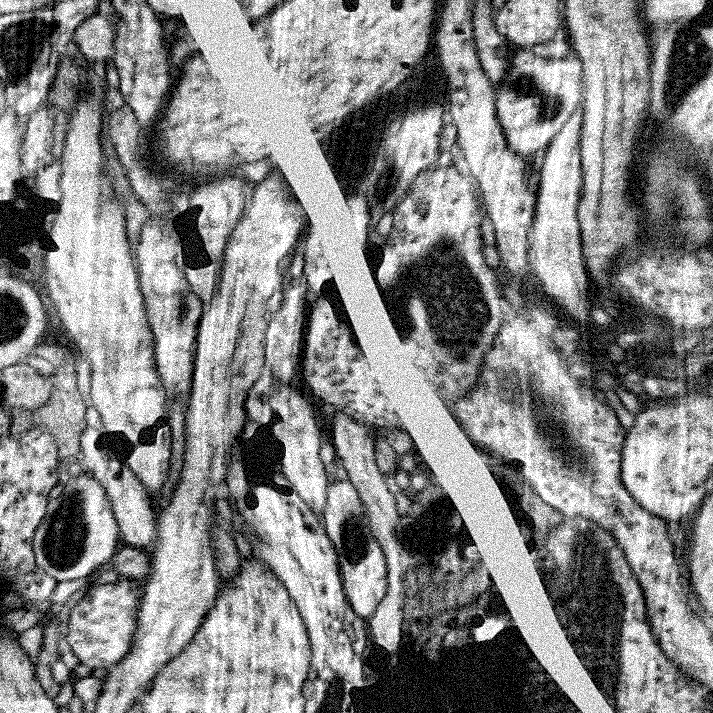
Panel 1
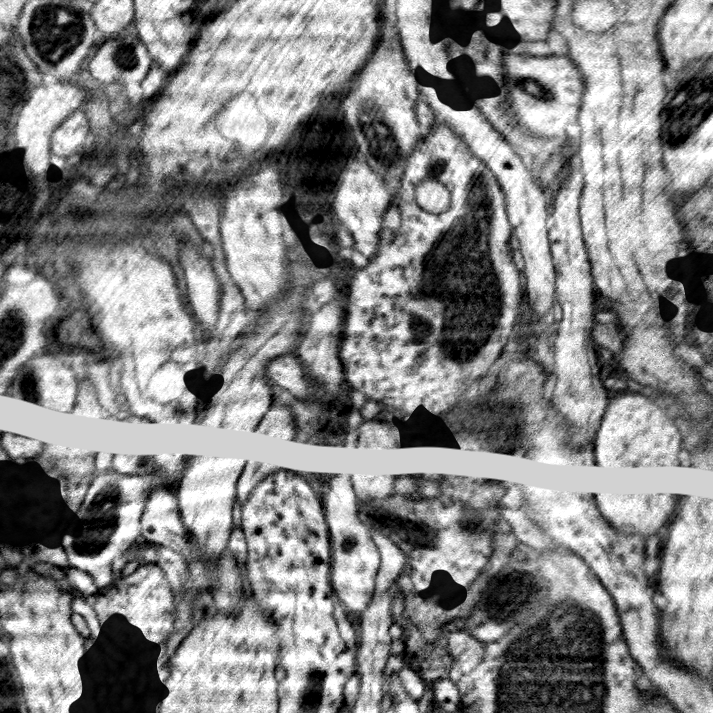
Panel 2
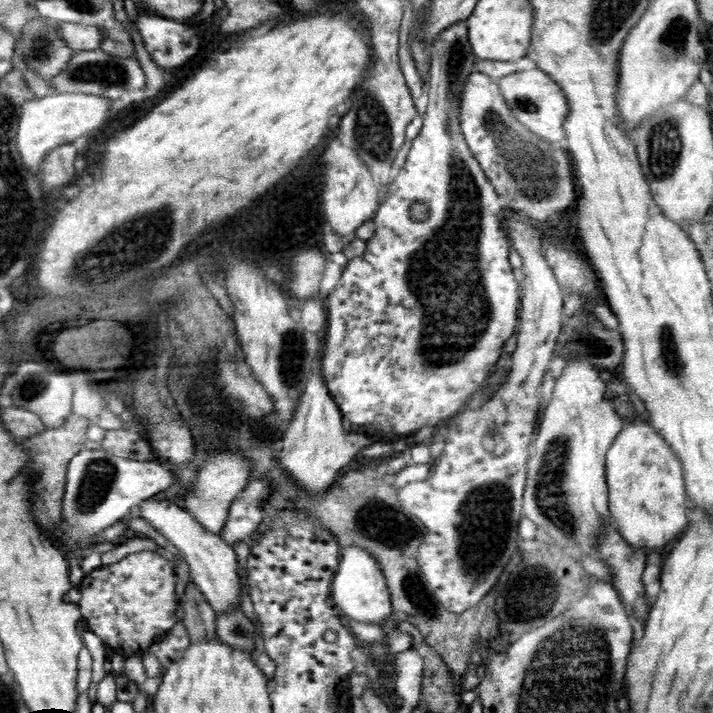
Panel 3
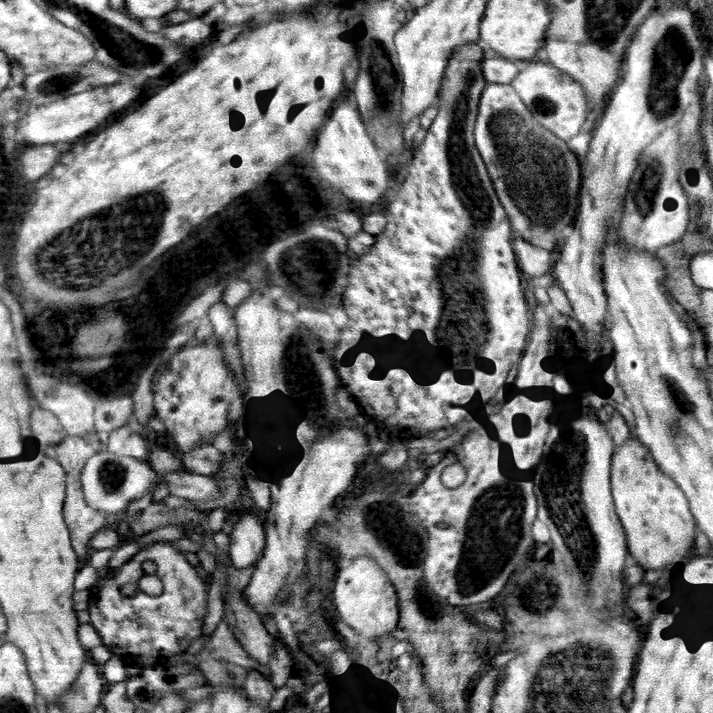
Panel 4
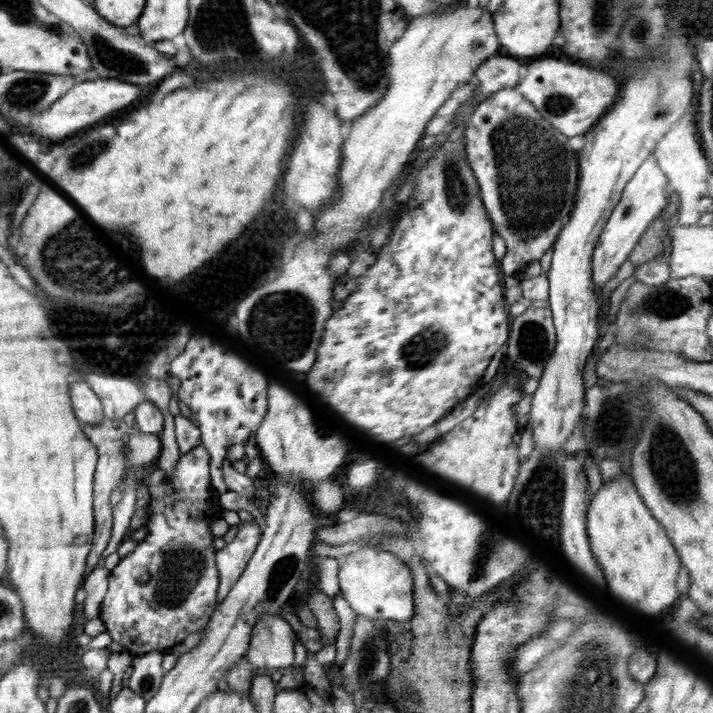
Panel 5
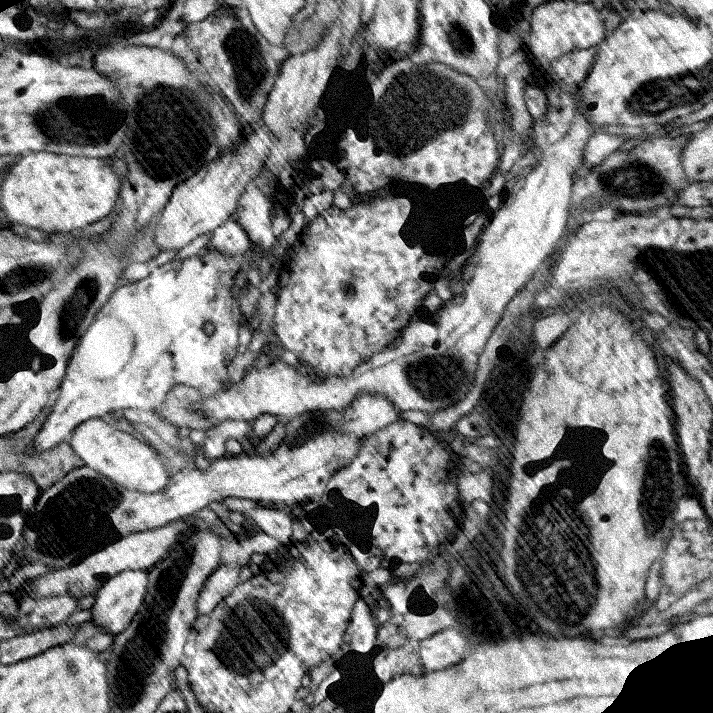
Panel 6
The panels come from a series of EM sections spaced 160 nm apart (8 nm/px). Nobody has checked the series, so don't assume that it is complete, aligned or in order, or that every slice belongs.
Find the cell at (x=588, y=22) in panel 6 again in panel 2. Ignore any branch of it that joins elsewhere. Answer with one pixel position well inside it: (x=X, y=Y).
(x=516, y=14)

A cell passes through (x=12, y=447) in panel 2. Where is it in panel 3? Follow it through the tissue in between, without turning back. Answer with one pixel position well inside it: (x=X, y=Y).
(x=22, y=423)

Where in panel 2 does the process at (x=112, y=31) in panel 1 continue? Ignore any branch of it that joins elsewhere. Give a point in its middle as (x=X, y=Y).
(x=114, y=15)

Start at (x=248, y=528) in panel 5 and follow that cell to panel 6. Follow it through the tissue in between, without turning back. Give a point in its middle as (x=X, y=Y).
(x=220, y=581)

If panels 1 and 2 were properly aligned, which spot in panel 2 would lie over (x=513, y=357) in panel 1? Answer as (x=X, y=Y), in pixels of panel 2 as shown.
(x=513, y=348)

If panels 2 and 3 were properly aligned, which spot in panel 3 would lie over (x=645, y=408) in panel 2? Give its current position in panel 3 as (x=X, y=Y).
(x=656, y=427)

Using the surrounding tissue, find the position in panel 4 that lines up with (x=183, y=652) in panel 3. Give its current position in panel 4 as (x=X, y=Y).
(x=197, y=665)

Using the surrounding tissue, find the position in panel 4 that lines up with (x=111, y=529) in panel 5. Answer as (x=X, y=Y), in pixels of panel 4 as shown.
(x=92, y=545)

